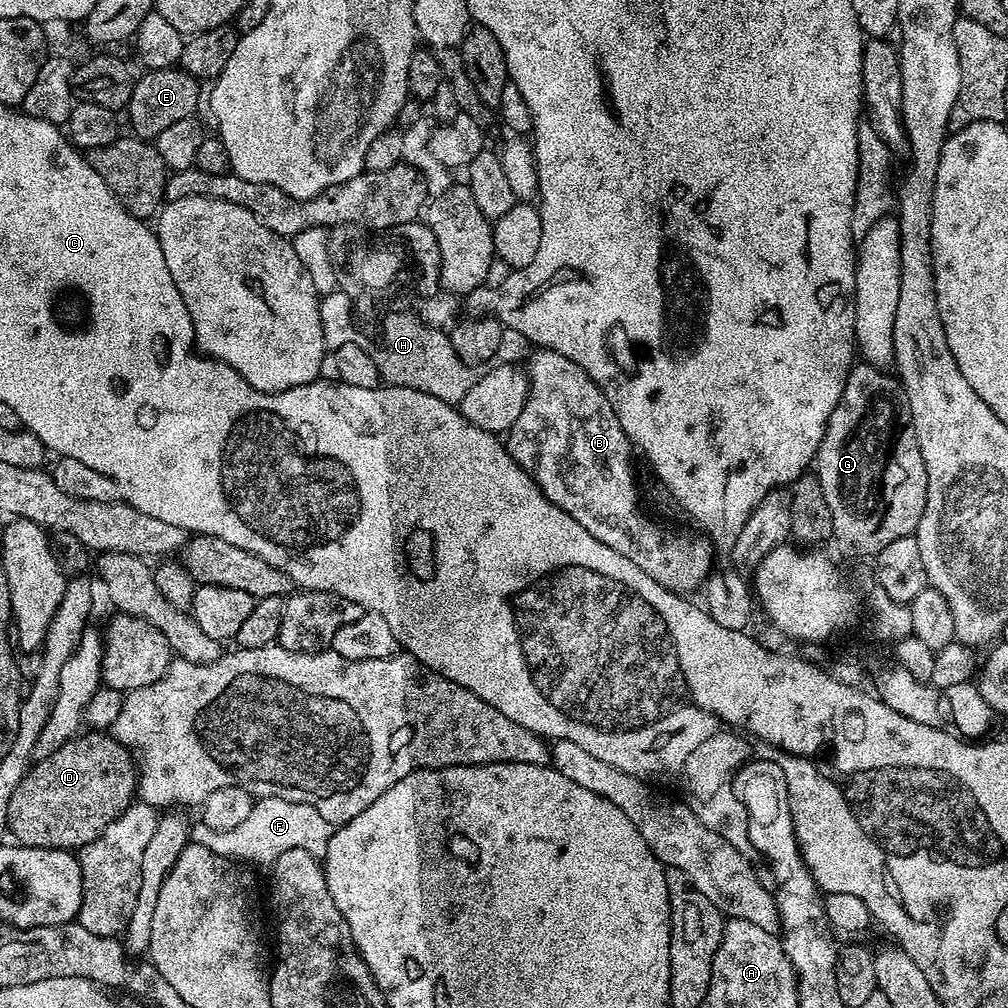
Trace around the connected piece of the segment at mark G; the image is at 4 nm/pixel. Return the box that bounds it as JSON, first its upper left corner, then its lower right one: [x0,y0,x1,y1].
[814,363,926,557]

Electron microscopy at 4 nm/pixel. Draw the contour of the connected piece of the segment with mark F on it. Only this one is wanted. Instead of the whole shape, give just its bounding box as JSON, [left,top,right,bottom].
[190,796,333,866]

